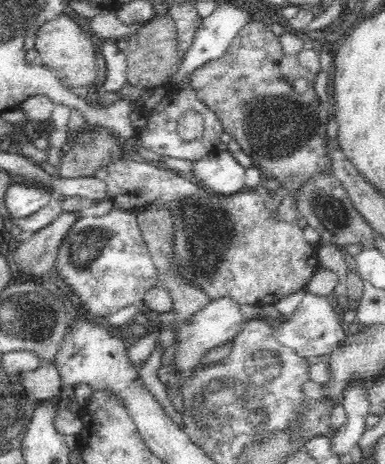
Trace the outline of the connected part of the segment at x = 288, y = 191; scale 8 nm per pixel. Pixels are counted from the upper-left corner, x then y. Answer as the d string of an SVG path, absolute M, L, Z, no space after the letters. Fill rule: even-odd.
M252 21L241 29L223 56L199 67L186 86L193 88L198 98L215 112L224 132L252 159L252 165L260 169L263 182L277 179L281 183L278 197L295 197L300 184L307 183L316 172L331 172L325 123L319 119L299 119L302 114L307 117L306 112L320 103L312 85L315 77L299 64L296 56L283 52L280 37L272 33L270 21ZM299 77L308 81L304 94L297 94L293 88Z

